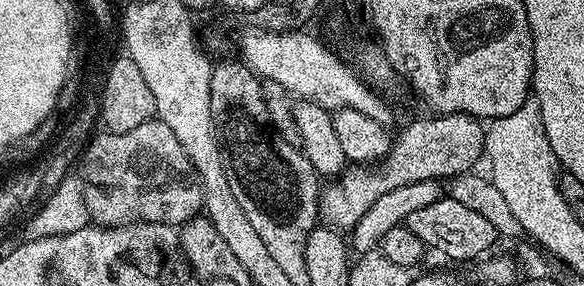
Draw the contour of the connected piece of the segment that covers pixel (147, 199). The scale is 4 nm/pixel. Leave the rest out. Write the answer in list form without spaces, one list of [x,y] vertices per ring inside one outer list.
[[[158,118],[141,122],[134,130],[103,130],[92,135],[82,152],[82,164],[87,214],[96,225],[104,228],[126,224],[182,226],[200,215],[203,187],[199,185],[199,175],[193,162],[189,162],[189,154],[185,154],[185,146],[177,142],[177,134]]]

